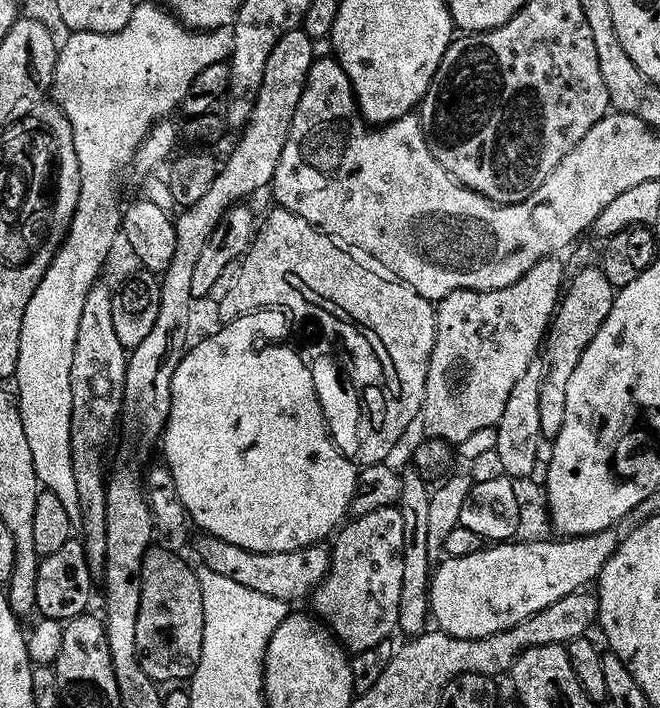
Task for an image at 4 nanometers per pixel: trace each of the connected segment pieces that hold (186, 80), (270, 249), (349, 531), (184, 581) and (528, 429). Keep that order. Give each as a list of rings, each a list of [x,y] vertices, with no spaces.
[[[137,3],[130,26],[118,34],[71,33],[65,44],[63,41],[56,61],[54,104],[64,111],[72,127],[81,170],[81,198],[68,236],[52,263],[43,269],[38,290],[26,306],[14,383],[22,430],[30,442],[40,487],[62,502],[73,530],[82,529],[82,502],[78,502],[72,461],[74,346],[86,298],[103,277],[100,275],[112,243],[122,232],[122,212],[116,209],[120,175],[133,167],[136,151],[153,127],[167,121],[175,108],[177,111],[178,102],[194,86],[194,78],[210,66],[228,64],[234,50],[235,27],[198,32],[184,27],[171,12],[156,4]]]
[[[277,207],[276,212],[272,212],[268,216],[268,221],[259,225],[256,233],[256,239],[252,241],[252,247],[248,249],[243,257],[242,263],[239,265],[240,273],[237,274],[236,280],[231,281],[230,287],[223,296],[219,297],[221,321],[224,324],[232,324],[235,320],[240,320],[244,316],[250,316],[254,312],[262,312],[265,310],[283,311],[285,308],[295,309],[295,312],[303,313],[308,316],[315,316],[317,323],[315,327],[325,332],[330,339],[336,343],[336,348],[341,352],[341,357],[348,356],[348,364],[346,360],[346,375],[352,381],[353,386],[364,386],[364,393],[360,396],[360,429],[358,430],[358,442],[360,443],[360,454],[358,457],[361,465],[383,464],[389,458],[388,455],[395,450],[400,444],[400,439],[408,432],[408,427],[412,423],[414,425],[421,419],[421,412],[426,398],[427,371],[430,370],[431,355],[434,354],[435,334],[436,334],[436,311],[437,305],[431,300],[422,298],[401,282],[395,282],[387,275],[381,274],[379,271],[373,270],[371,267],[363,268],[359,264],[361,261],[357,259],[351,251],[345,250],[335,240],[331,240],[319,228],[310,226],[302,218],[298,218],[294,214],[290,214],[285,208]]]
[[[399,507],[378,510],[357,517],[351,522],[337,535],[339,538],[330,554],[331,570],[313,593],[312,603],[314,602],[317,612],[315,615],[327,626],[341,647],[353,655],[358,655],[389,641],[393,637],[392,632],[397,631],[404,580],[404,525]]]
[[[167,547],[149,548],[142,566],[142,606],[138,614],[138,654],[142,670],[157,685],[172,684],[175,680],[191,681],[202,658],[204,641],[204,603],[200,589],[200,577],[184,560],[179,560]]]
[[[543,363],[531,364],[528,372],[519,379],[517,386],[511,391],[500,423],[494,428],[497,432],[495,459],[500,459],[500,464],[504,467],[503,475],[516,482],[534,475],[536,463],[540,460],[540,444],[542,445],[540,435],[542,410],[540,407],[542,406],[542,382],[545,371]]]

